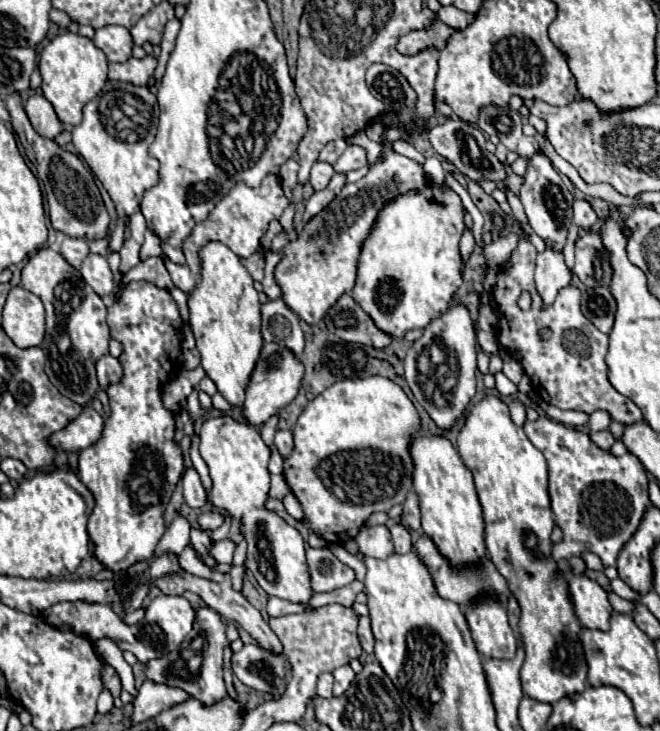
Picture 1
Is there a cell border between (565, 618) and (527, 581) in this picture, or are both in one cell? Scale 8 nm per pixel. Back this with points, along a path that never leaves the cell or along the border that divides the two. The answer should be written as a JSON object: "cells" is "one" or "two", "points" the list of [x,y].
{"cells":"one","points":[[565,605],[553,605]]}

